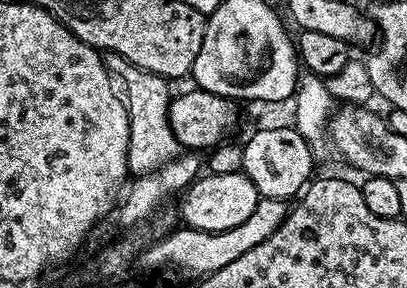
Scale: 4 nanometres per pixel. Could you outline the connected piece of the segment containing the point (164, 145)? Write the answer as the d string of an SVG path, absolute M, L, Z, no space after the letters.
M109 50L103 51L104 65L113 75L124 81L122 94L128 107L128 119L130 120L130 144L128 145L128 173L132 176L149 174L158 168L162 168L167 162L174 161L182 147L180 141L174 136L174 132L168 123L168 94L169 79L146 72L134 64L130 64L122 56L118 56Z

